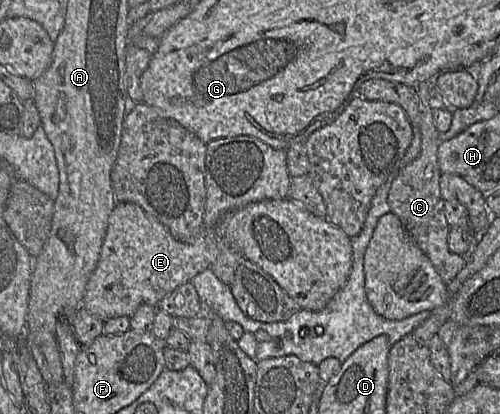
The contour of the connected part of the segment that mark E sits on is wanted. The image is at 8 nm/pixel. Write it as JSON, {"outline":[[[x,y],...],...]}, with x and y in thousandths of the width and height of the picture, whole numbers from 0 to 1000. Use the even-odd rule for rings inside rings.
{"outline":[[[578,476],[526,483],[484,500],[452,519],[430,551],[406,551],[384,587],[352,580],[328,543],[276,495],[234,488],[216,524],[200,621],[172,688],[164,737],[204,775],[238,763],[262,766],[284,734],[314,742],[358,688],[380,681],[388,667],[420,647],[446,597],[468,597],[486,623],[538,662],[602,746],[626,754],[646,749],[688,693],[706,630],[702,575],[654,527],[626,519]]]}

